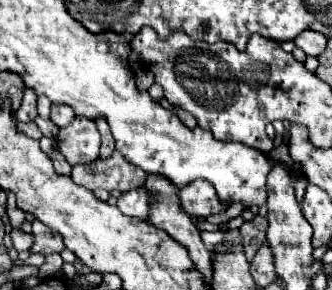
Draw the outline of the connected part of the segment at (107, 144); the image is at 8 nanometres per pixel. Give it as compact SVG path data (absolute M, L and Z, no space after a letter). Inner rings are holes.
M95 118L95 124L101 132L101 158L103 158L103 156L109 156L111 150L115 150L115 140L111 136L111 130L109 130L105 118Z

